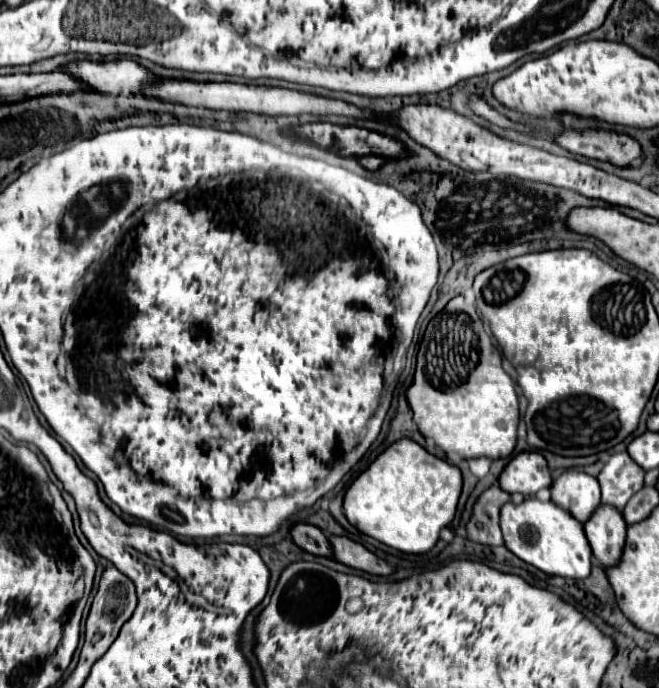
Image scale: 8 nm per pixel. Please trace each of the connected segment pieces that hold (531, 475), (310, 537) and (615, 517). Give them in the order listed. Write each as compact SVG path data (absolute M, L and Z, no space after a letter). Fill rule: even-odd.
M523 451L515 455L499 475L499 485L507 493L523 495L535 495L539 489L549 487L551 475L545 457L535 451Z
M297 523L291 527L291 537L293 537L295 545L299 545L303 551L313 553L313 555L331 557L331 545L319 527L307 525L307 523Z
M599 505L591 519L585 523L589 545L603 569L617 565L619 553L625 545L625 529L627 523L623 513L613 505Z

